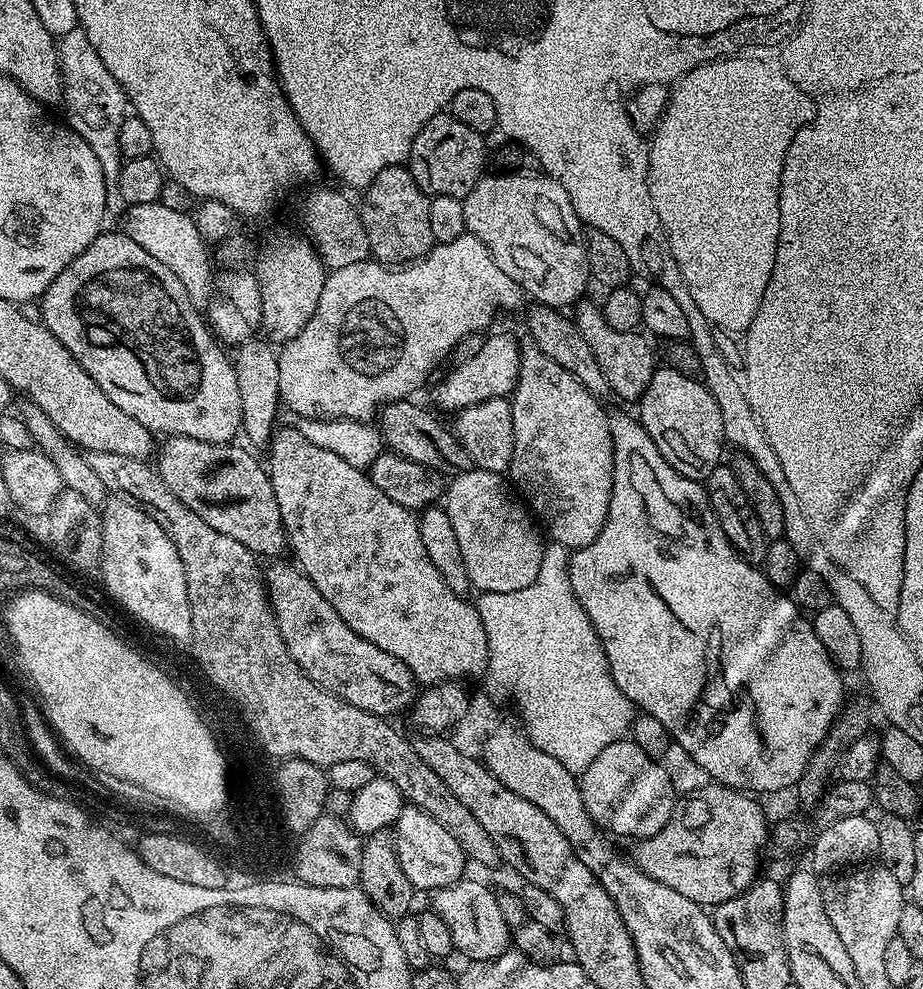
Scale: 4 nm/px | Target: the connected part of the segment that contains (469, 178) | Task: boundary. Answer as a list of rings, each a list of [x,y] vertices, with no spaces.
[[[450,114],[435,116],[430,118],[430,122],[426,122],[426,126],[422,126],[422,130],[418,130],[406,167],[417,186],[429,197],[466,197],[486,172],[484,140],[481,133],[470,130],[470,126],[462,126],[462,122],[458,122]]]

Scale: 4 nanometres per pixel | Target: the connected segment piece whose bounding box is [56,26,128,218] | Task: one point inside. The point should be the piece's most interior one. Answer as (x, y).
(95, 101)

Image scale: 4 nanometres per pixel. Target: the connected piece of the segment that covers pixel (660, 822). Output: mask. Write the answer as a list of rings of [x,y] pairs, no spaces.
[[[618,739],[602,749],[585,772],[579,773],[578,783],[590,818],[613,837],[653,836],[672,816],[674,793],[663,763],[642,754],[631,739]]]

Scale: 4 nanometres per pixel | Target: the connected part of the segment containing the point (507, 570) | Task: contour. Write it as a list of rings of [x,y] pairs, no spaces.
[[[468,468],[451,479],[444,496],[467,576],[480,592],[510,593],[530,586],[541,569],[546,547],[529,511],[508,494],[503,480],[499,473]]]

